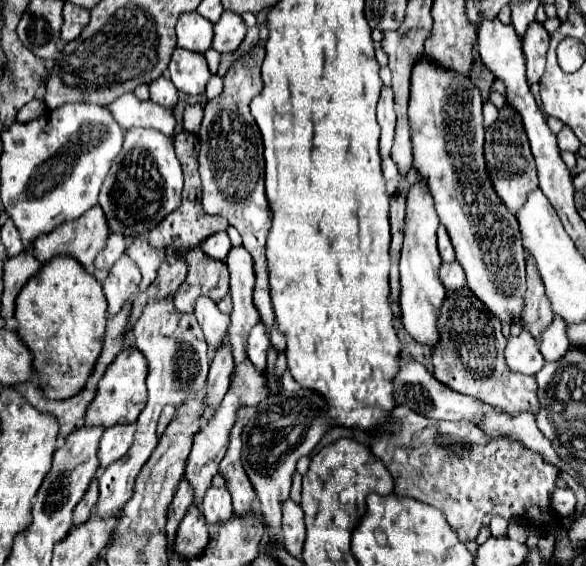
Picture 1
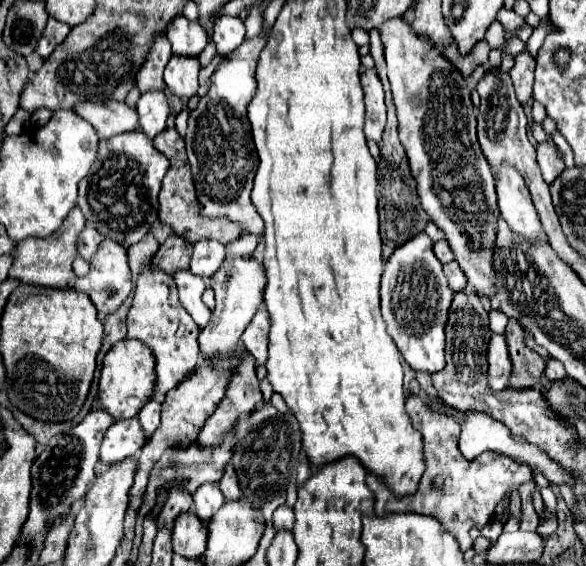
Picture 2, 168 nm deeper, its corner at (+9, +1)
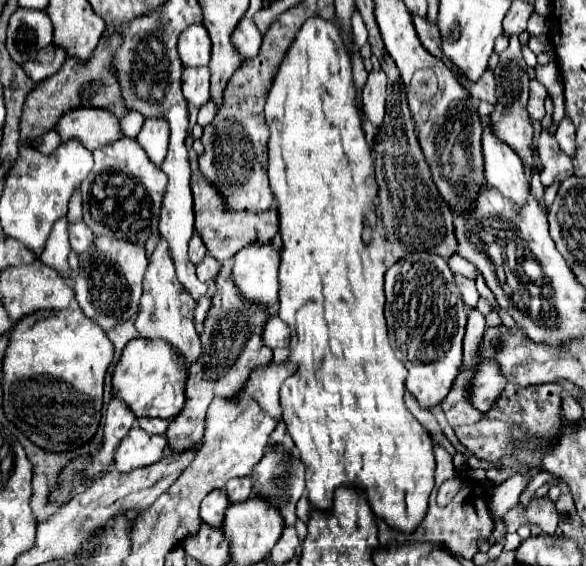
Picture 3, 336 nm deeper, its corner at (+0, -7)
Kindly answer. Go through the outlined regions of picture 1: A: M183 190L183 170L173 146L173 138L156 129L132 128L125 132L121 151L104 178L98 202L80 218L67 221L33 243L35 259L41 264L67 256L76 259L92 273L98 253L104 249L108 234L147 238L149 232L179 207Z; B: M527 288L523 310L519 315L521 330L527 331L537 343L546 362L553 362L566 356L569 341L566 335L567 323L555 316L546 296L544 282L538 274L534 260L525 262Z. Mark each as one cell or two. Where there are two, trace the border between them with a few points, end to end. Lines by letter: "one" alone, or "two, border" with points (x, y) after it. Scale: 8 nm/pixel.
A: two, border (97, 203), (105, 218), (111, 232)
B: two, border (554, 315), (551, 322), (541, 332), (539, 344)

